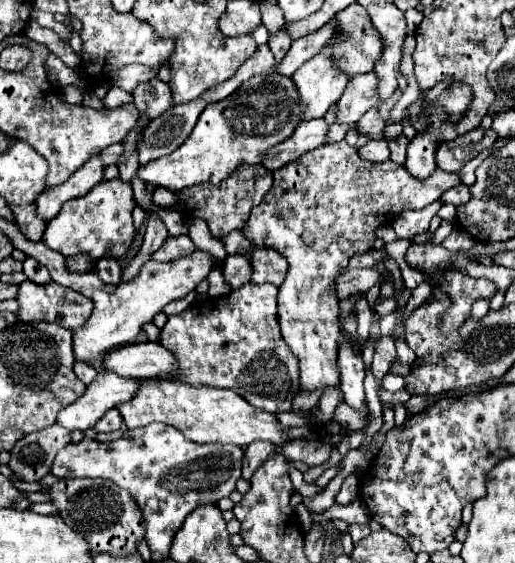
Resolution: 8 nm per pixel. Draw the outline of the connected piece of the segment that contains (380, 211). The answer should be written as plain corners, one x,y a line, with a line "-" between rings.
346,141
332,145
326,143
274,171
274,185
264,195
262,203
252,209
250,219
244,227
244,237
256,247
268,247
282,253
290,265
288,275
278,291
278,321
284,341
300,361
300,391
326,391
340,385
340,375
336,367
340,311
334,285
336,279
348,269
348,259
374,247
376,229
380,225
392,223
394,217
408,209
424,209
432,201
440,199
444,191
460,183
462,179
458,173
446,173
442,169
436,169
430,179
418,181
410,177
410,173
406,173
406,167
396,165
390,159
384,163
370,163
360,159
356,149
350,147

